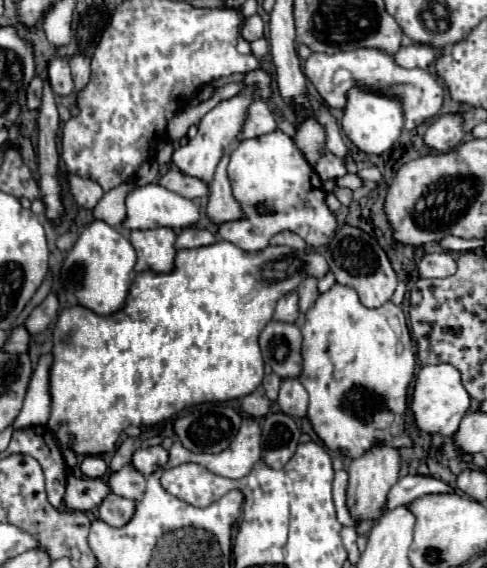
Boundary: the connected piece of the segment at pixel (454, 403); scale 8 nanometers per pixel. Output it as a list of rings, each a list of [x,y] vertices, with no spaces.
[[[439,363],[439,365],[427,365],[421,369],[415,381],[415,391],[413,391],[413,401],[411,401],[411,411],[421,431],[453,437],[459,421],[467,415],[469,405],[471,405],[471,397],[461,383],[461,373],[453,365]]]

